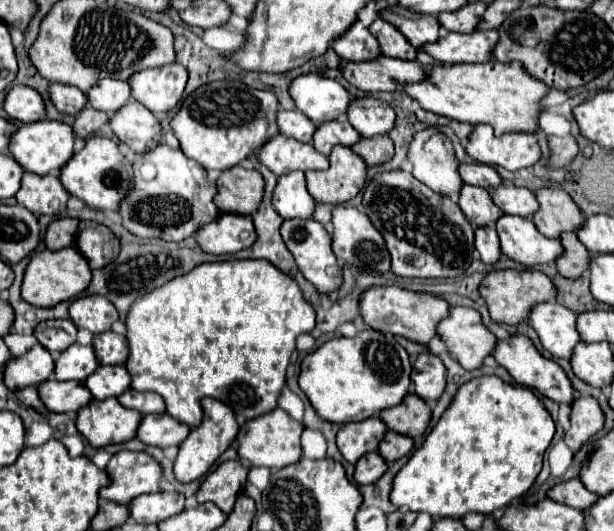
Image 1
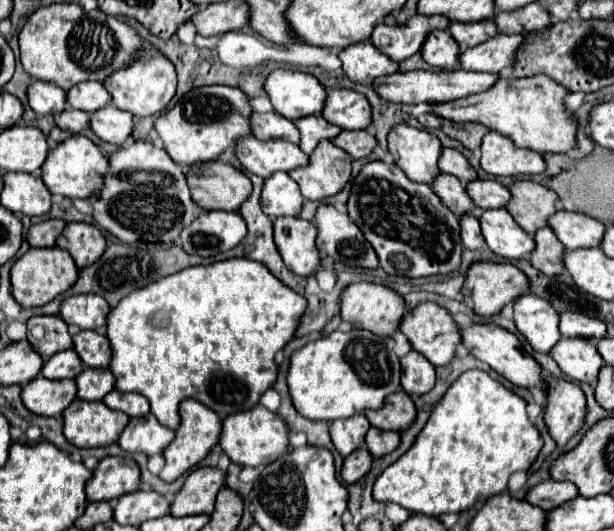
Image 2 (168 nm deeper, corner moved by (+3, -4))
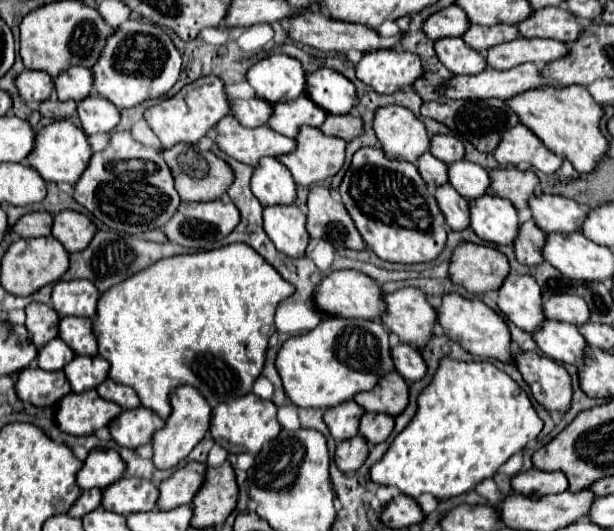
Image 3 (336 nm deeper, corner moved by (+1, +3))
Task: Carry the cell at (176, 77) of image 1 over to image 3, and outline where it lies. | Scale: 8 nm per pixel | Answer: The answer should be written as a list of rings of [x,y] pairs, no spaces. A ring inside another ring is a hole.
[[[126,20],[106,44],[102,60],[94,64],[94,92],[114,102],[120,110],[142,104],[144,100],[162,98],[180,76],[182,58],[170,36],[148,20]]]

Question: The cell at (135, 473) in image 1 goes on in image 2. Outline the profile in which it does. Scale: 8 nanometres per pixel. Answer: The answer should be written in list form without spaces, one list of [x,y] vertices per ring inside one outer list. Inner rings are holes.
[[[104,457],[86,481],[88,501],[112,501],[120,495],[136,491],[140,485],[140,469],[130,457]]]

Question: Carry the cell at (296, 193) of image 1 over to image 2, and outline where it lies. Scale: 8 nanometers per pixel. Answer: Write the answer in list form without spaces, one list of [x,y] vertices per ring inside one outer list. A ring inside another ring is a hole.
[[[276,173],[270,175],[264,181],[262,193],[260,193],[260,207],[270,217],[298,217],[302,211],[302,195],[296,185],[296,181],[288,173]]]

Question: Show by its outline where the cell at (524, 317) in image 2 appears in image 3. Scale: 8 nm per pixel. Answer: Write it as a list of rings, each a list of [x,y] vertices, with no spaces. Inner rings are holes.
[[[508,276],[498,290],[498,308],[520,330],[534,334],[542,330],[546,316],[542,310],[542,292],[532,276]]]

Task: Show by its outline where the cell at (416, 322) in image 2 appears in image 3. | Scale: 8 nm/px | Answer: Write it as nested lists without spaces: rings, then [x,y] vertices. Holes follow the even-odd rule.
[[[402,288],[394,294],[386,294],[386,314],[382,316],[382,322],[388,326],[390,332],[400,336],[400,342],[412,344],[416,348],[426,348],[430,338],[434,336],[434,326],[438,324],[438,312],[436,308],[426,300],[426,294],[418,288]]]

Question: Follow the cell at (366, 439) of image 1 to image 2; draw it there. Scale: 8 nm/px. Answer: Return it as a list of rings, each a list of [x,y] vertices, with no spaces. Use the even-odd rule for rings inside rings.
[[[364,413],[360,415],[352,415],[348,419],[336,419],[330,425],[330,435],[332,435],[332,443],[338,449],[338,453],[342,457],[350,455],[354,449],[362,447],[364,443],[364,435],[370,429],[370,423],[366,419]]]

